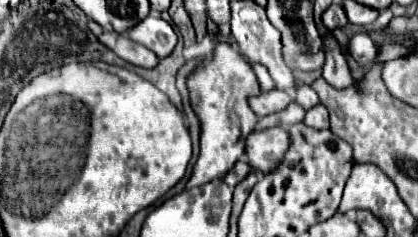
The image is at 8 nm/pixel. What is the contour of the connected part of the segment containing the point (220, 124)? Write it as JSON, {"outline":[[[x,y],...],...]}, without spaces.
{"outline":[[[219,40],[215,44],[213,60],[197,68],[187,80],[191,106],[201,120],[201,154],[193,166],[193,174],[187,186],[203,186],[213,178],[227,174],[233,164],[245,154],[245,140],[255,130],[257,116],[249,106],[249,98],[261,94],[253,68],[243,60],[237,46]]]}

